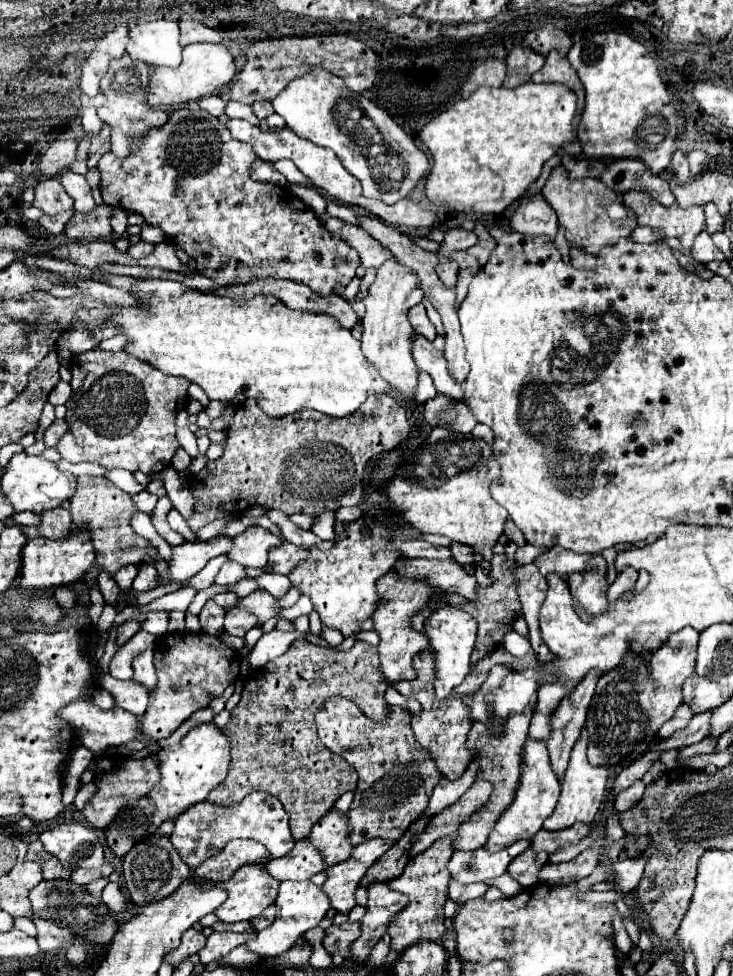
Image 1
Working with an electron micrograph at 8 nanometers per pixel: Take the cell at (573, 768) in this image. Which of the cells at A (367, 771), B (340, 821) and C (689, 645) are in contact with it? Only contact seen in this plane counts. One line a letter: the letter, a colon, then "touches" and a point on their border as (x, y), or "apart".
A: apart
B: apart
C: touches (587, 755)

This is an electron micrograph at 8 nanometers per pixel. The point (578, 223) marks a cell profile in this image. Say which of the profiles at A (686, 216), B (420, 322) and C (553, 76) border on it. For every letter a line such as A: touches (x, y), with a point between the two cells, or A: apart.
A: touches (630, 208)
B: apart
C: apart

